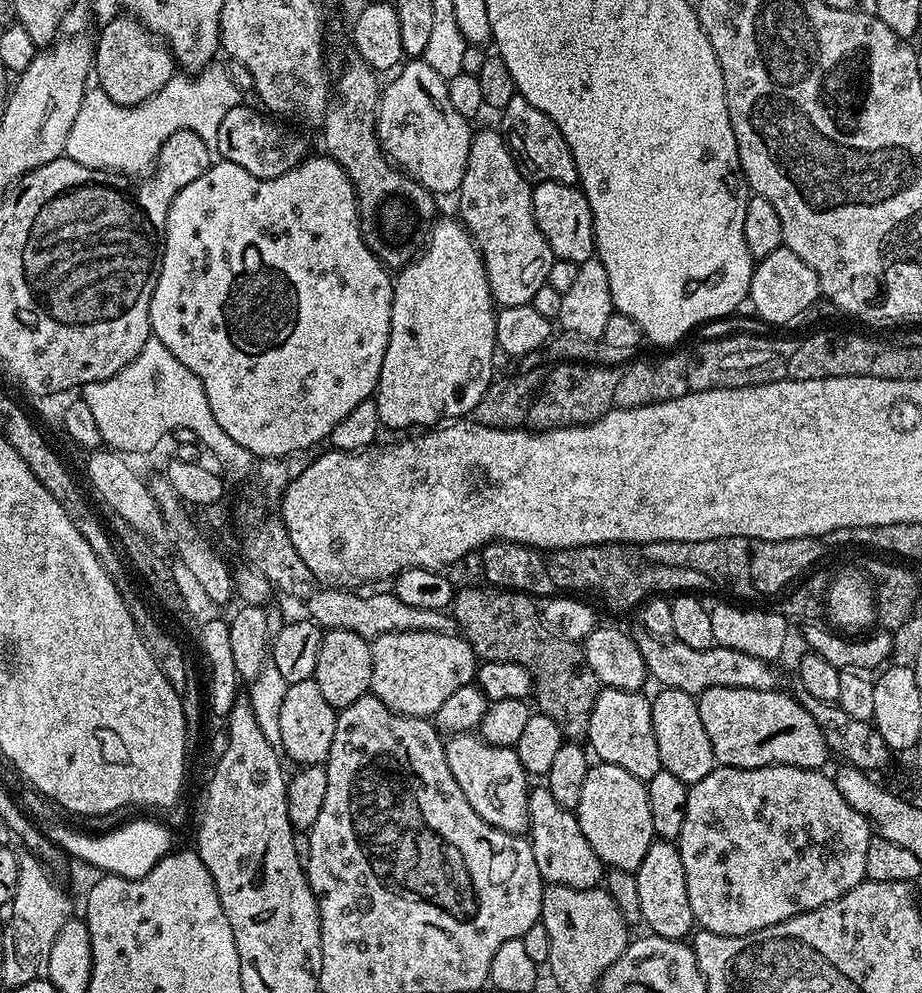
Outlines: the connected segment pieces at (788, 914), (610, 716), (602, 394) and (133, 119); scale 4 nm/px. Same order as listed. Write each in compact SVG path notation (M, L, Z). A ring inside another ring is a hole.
M771 764L765 768L729 768L717 766L706 778L691 785L684 811L684 825L678 837L682 866L686 870L686 890L690 894L692 914L697 925L713 936L747 936L763 928L786 922L804 912L825 908L830 902L842 898L850 890L866 880L866 850L870 843L870 825L862 814L858 814L846 802L844 795L836 789L835 781L823 776L815 768L796 768L793 764Z
M601 687L596 693L596 705L593 717L604 716L600 724L600 756L601 761L622 766L622 770L630 770L634 778L645 782L652 780L654 774L662 771L658 742L654 738L654 722L652 721L652 701L643 691L619 692L617 688Z
M632 363L617 370L594 370L594 368L562 368L550 378L542 400L532 412L534 428L572 427L578 424L591 424L600 420L606 413L617 407L620 398L616 396L624 376L632 372Z
M212 70L201 71L197 75L201 75L197 80L191 80L188 77L191 75L188 74L177 74L170 82L166 82L166 86L162 86L162 90L158 90L141 104L119 104L110 99L98 86L89 87L82 98L82 106L78 106L78 114L74 117L74 126L70 126L70 135L66 139L64 156L82 166L105 170L123 170L129 177L136 178L141 175L139 172L143 168L151 166L152 155L159 148L161 151L167 145L170 134L174 134L178 130L190 130L194 134L198 134L202 138L205 149L215 150L218 146L218 130L222 126L222 118L226 118L226 110L241 103L242 93L238 86L231 81L227 71L208 71Z

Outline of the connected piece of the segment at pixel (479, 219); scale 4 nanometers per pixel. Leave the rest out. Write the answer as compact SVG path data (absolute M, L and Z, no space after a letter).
M492 128L486 129L485 132L477 131L472 137L470 158L458 189L458 197L460 196L458 216L480 249L492 299L500 308L531 304L538 290L542 290L542 286L548 282L548 275L552 269L554 259L552 251L542 230L538 230L534 222L532 190L533 185L520 173L516 158L512 155L503 135Z

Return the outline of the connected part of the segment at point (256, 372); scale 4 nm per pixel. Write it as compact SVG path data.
M327 154L319 155L309 155L300 161L297 168L273 175L271 178L250 174L242 166L232 164L226 159L221 159L220 164L214 165L213 168L212 165L205 167L203 174L194 178L194 182L190 182L190 186L183 188L172 199L172 205L168 208L168 221L164 231L164 257L160 263L160 274L156 277L154 294L150 302L152 335L158 337L162 346L166 346L166 350L170 350L170 354L174 354L174 358L178 358L178 362L182 362L182 366L186 366L202 382L202 386L206 390L206 402L210 402L210 410L214 410L214 418L217 419L218 426L222 426L222 430L226 430L226 434L230 434L230 438L234 438L234 442L238 442L238 446L246 446L246 450L250 450L250 454L254 458L259 458L264 462L276 462L281 458L291 456L294 452L301 452L304 448L316 448L319 445L319 440L327 441L331 437L334 426L338 426L338 422L342 422L342 418L346 418L346 414L350 414L350 410L354 410L361 402L369 399L375 393L376 384L380 381L382 358L386 354L388 335L392 329L392 289L394 282L390 276L388 278L389 269L385 267L380 257L368 247L360 232L360 214L356 210L356 187L352 185L348 171L341 164Z

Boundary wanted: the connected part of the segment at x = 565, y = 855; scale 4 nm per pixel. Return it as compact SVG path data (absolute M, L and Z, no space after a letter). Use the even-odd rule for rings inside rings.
M547 786L533 787L528 794L530 813L530 839L534 860L538 862L540 875L549 885L561 884L567 888L595 888L601 883L606 865L586 842L576 820L575 811L563 808Z

